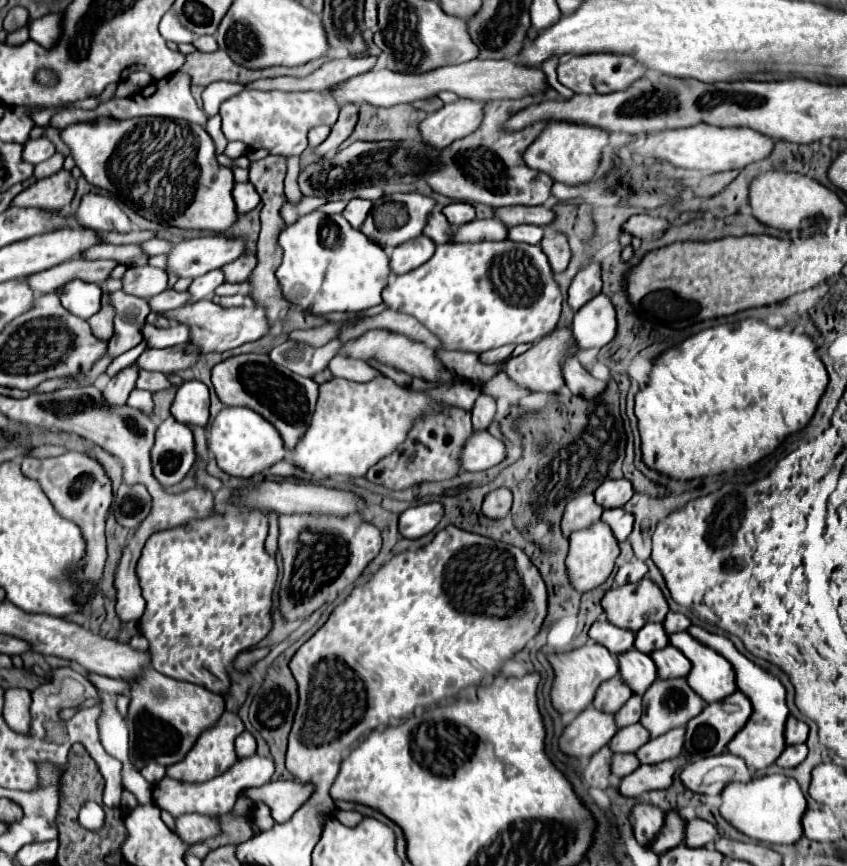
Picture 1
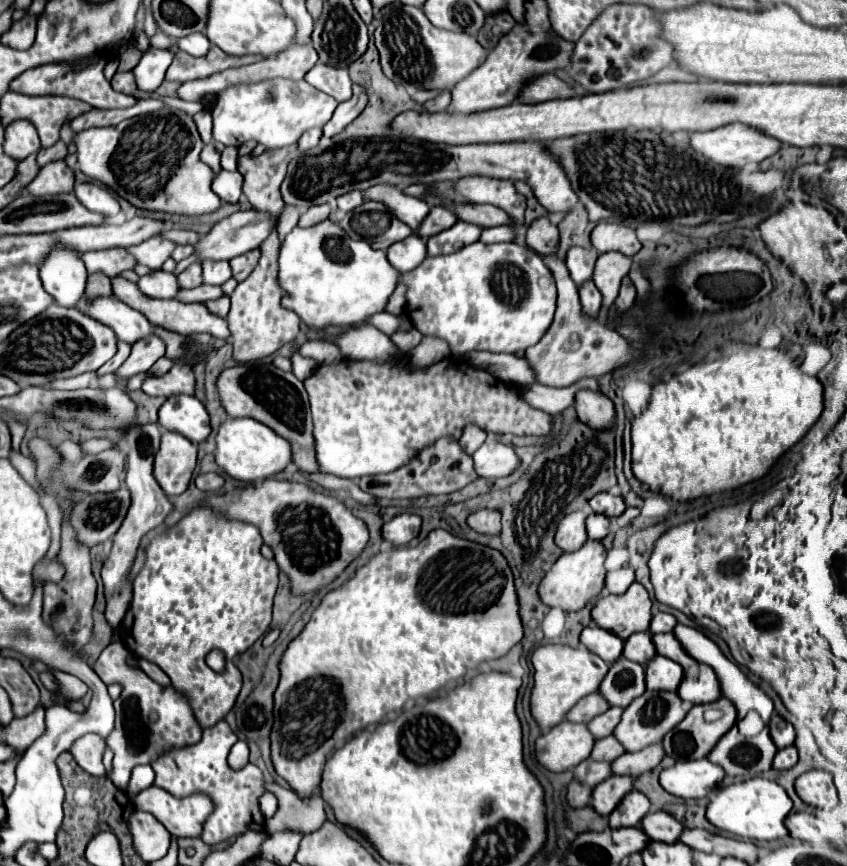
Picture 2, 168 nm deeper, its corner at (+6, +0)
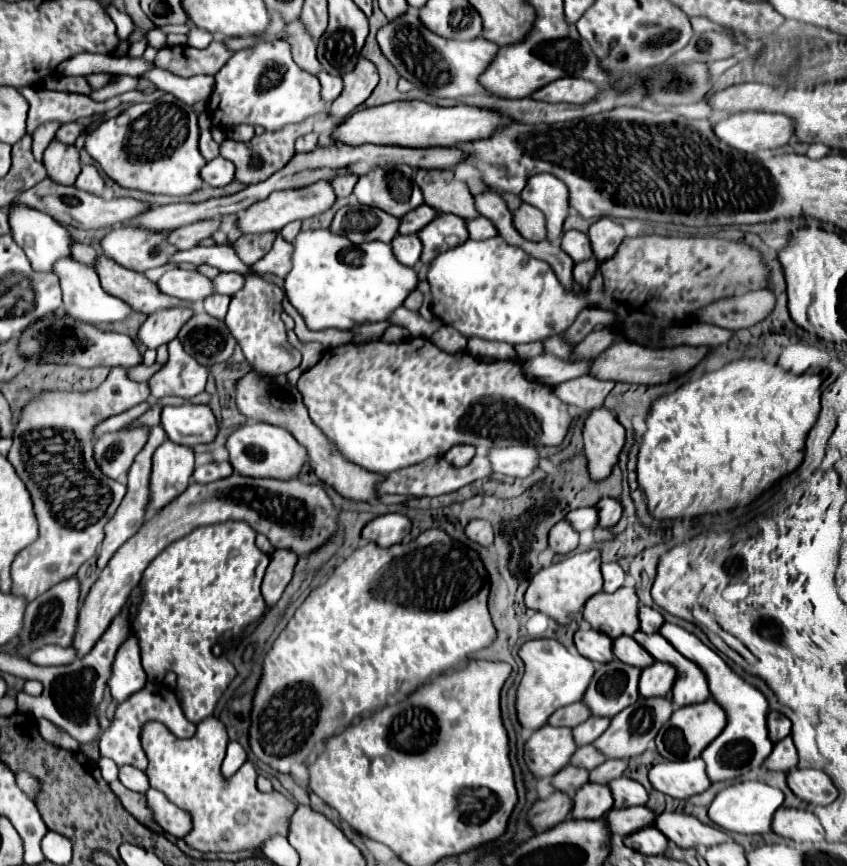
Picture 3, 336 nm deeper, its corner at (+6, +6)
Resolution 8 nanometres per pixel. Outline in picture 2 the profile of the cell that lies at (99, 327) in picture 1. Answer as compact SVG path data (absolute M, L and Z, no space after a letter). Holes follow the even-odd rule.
M92 274L92 276L88 276L86 296L88 298L112 296L112 280L108 276L104 276L104 274Z

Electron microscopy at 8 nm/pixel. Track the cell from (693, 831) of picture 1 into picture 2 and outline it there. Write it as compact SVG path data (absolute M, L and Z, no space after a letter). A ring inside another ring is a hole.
M660 810L660 812L650 812L642 820L642 830L650 836L650 840L664 842L664 844L676 844L686 830L686 826L676 820L672 814Z

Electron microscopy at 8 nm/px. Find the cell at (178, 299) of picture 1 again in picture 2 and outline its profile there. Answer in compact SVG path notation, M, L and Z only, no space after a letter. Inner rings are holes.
M198 286L198 288L190 288L190 290L180 290L176 300L180 302L208 302L208 300L214 300L214 298L220 298L222 296L222 290L220 286Z

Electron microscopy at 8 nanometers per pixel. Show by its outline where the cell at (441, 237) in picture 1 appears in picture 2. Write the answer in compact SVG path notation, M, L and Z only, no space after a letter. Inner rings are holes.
M388 184L372 186L368 190L368 196L372 200L384 202L394 212L394 216L398 216L404 224L408 224L412 228L414 234L418 232L420 224L424 222L424 216L428 216L428 212L430 212L430 206L424 200L414 198L414 196L406 196L402 190L392 188Z

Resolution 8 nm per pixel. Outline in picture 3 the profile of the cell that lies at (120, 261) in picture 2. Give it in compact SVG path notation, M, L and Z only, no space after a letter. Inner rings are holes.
M116 226L102 240L102 254L136 272L164 266L176 252L176 246L164 242L164 234L148 234L136 226Z

